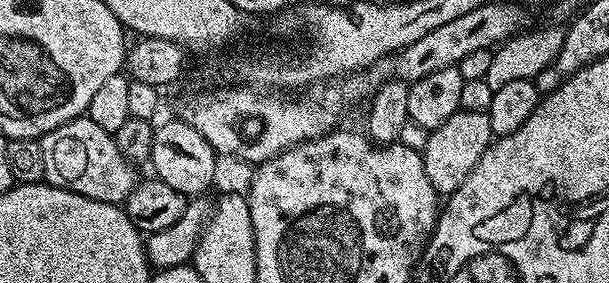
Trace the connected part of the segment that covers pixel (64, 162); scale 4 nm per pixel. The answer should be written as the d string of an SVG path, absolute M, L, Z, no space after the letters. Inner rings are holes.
M87 115L59 126L41 136L42 163L45 166L44 180L52 187L90 197L107 204L123 204L138 182L137 168L131 160L118 152L115 136L99 128ZM136 170L136 171L135 171Z

